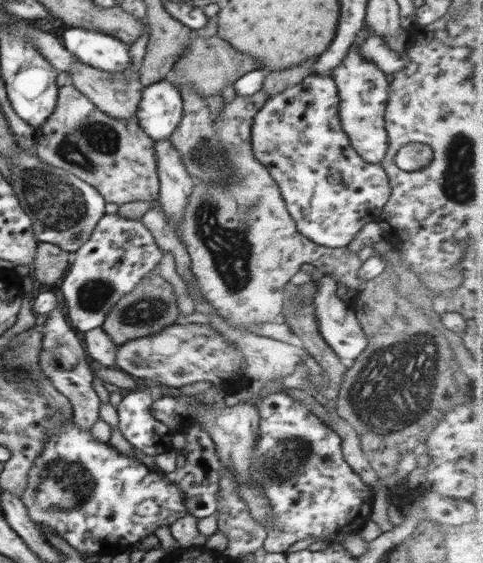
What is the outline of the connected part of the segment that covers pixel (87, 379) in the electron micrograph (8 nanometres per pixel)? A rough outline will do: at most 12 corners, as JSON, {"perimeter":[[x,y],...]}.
{"perimeter":[[47,314],[39,357],[72,419],[91,430],[102,404],[79,332]]}

